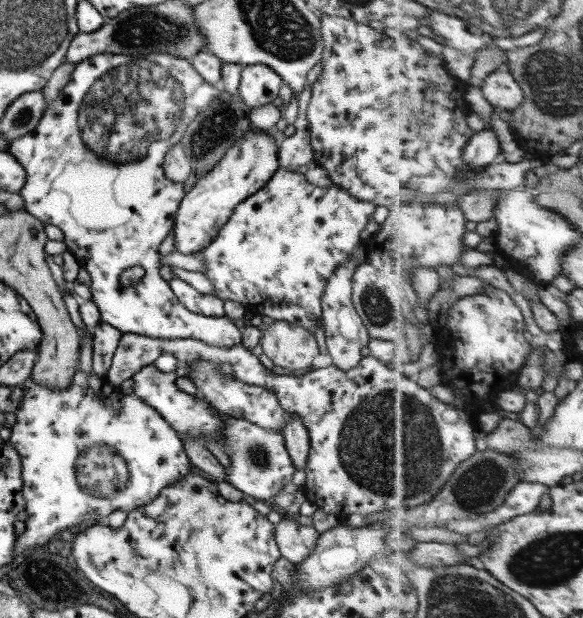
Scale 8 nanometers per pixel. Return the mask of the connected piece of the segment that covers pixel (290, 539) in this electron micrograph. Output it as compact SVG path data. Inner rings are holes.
M289 517L274 524L274 542L280 555L294 564L304 561L312 553L318 535L312 525L300 525Z

